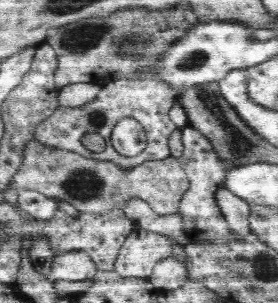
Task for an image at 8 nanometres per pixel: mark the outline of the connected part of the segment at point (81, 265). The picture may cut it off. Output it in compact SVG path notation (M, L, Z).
M74 250L62 253L62 255L55 255L54 265L52 265L52 275L56 279L62 277L62 281L92 279L97 271L96 264L84 250Z

